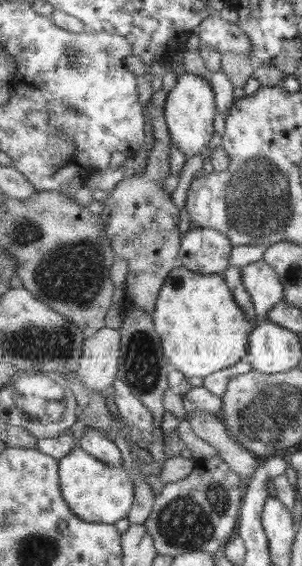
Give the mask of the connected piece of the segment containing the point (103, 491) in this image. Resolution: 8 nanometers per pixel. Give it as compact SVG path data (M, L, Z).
M82 448L73 449L59 464L59 480L63 498L81 519L89 523L112 524L129 515L135 503L135 485L131 475L124 468L109 468L102 460L95 458Z

